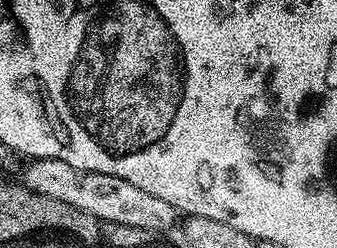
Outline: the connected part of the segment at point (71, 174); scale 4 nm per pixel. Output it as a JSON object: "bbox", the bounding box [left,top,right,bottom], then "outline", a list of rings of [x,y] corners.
{"bbox":[22,158,176,232],"outline":[[[33,158],[27,165],[24,178],[22,177],[23,186],[42,196],[50,196],[50,200],[62,200],[62,204],[74,204],[74,208],[82,208],[82,212],[90,212],[90,216],[99,218],[101,223],[113,222],[161,232],[172,221],[172,214],[176,211],[176,207],[166,204],[166,200],[158,200],[158,196],[150,196],[146,188],[137,188],[130,180],[70,168],[70,164],[66,164],[60,158]]]}

